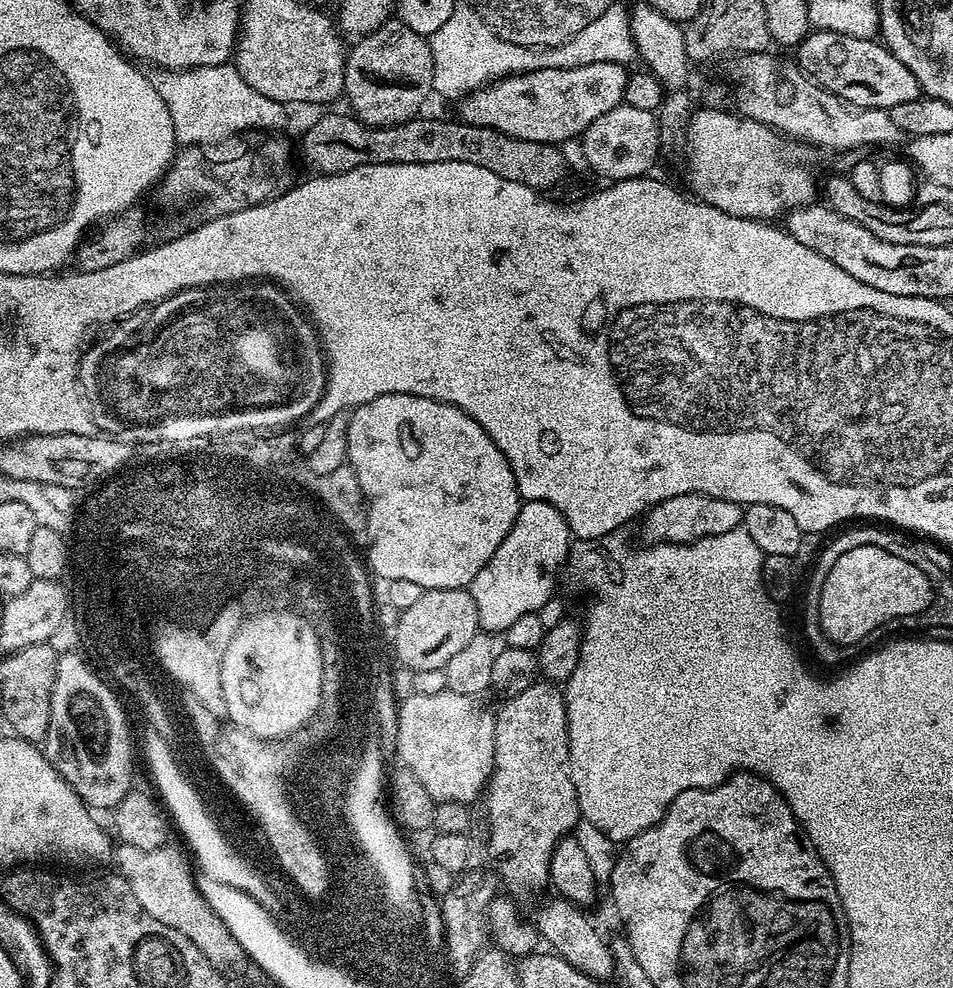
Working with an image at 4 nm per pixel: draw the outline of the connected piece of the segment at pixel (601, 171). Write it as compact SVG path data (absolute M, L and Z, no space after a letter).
M623 103L619 104L614 110L602 114L602 118L594 118L590 126L579 137L580 152L584 155L584 160L600 176L605 176L605 181L615 182L618 180L632 180L635 176L648 176L651 168L656 164L656 155L662 149L660 138L661 121L656 112L647 112L646 110L634 110L634 106Z

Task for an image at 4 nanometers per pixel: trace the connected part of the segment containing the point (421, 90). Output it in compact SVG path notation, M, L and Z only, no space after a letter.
M389 22L375 28L366 36L355 41L356 49L347 53L344 62L344 96L350 107L351 115L361 120L370 128L390 128L393 124L401 124L413 119L421 111L428 92L433 91L432 45L423 36L399 22Z

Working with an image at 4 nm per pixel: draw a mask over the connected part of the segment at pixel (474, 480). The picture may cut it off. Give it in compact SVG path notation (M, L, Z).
M397 392L384 396L384 504L366 504L366 564L373 577L381 576L384 582L405 579L423 590L463 589L502 546L521 503L508 459L477 420L441 400Z

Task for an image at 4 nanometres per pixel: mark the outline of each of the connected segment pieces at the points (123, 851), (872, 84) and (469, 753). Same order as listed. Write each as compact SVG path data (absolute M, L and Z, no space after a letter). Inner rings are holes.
M120 844L120 857L116 864L119 875L130 882L130 890L134 890L134 898L142 902L142 910L158 922L178 930L178 934L186 934L198 950L208 961L221 970L229 968L232 972L244 972L250 967L247 950L238 942L237 938L227 929L226 922L222 920L208 905L196 887L196 877L193 870L188 869L188 864L176 852L171 852L171 847L155 848L154 850L138 850L138 846Z
M812 30L800 41L795 52L795 63L805 76L815 77L826 91L856 108L887 110L898 102L921 99L920 84L914 74L910 74L910 70L906 70L906 66L902 66L902 62L875 39L863 40L857 36L839 36L837 32Z
M445 690L425 696L413 694L399 705L394 733L396 748L400 751L399 763L412 771L414 778L418 778L421 786L437 802L471 805L471 800L479 792L481 795L485 791L492 770L496 767L498 728L492 725L491 718L476 704L479 703L473 697Z

